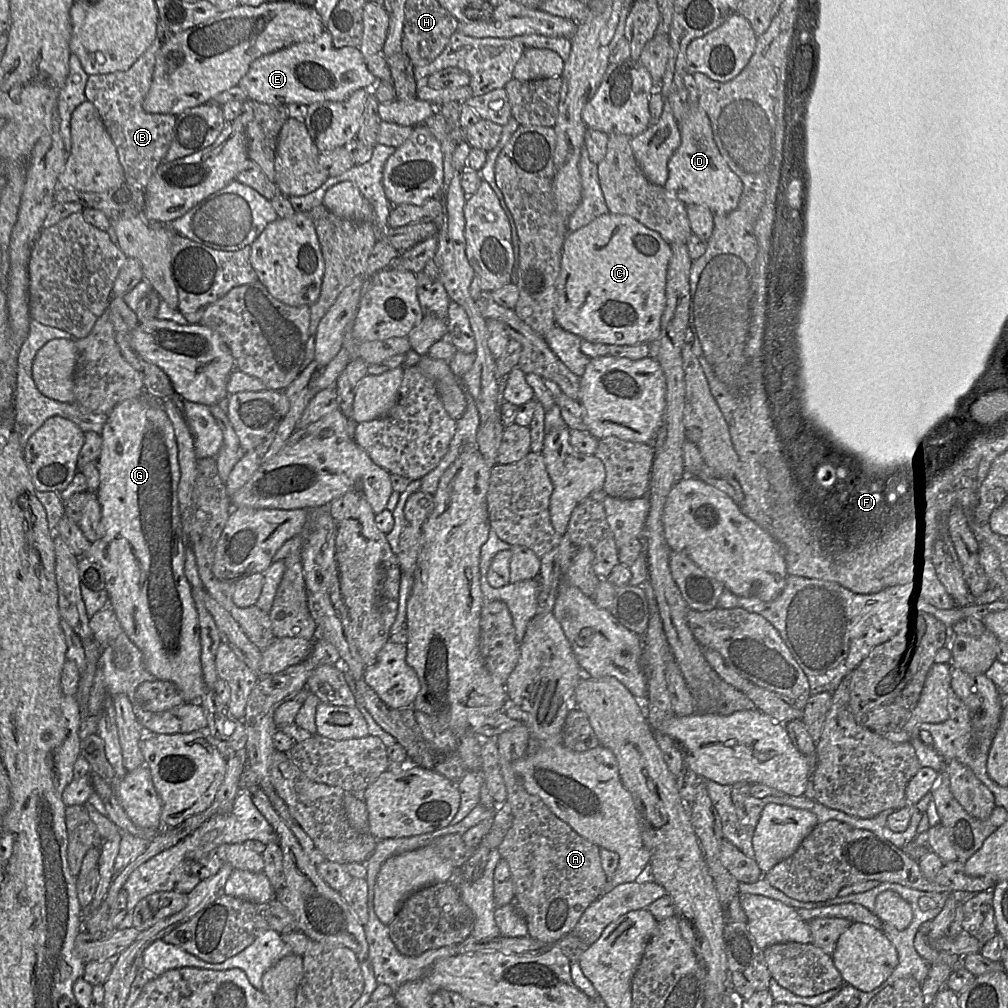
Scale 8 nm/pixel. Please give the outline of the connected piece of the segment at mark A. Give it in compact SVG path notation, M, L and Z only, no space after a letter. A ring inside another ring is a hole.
M519 723L498 736L499 763L507 791L505 803L511 808L513 821L496 850L509 865L514 884L514 903L526 919L528 937L554 943L571 934L586 908L602 894L608 878L601 866L600 848L557 818L538 797L529 794L514 772L513 763L526 754L529 738L530 732L525 723Z

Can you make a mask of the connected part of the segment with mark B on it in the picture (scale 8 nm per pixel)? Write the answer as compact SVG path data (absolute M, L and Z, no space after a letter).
M158 26L154 41L135 63L125 71L89 75L85 86L86 100L97 109L105 128L117 148L125 183L144 189L159 165L164 162L173 135L176 116L148 113L143 109L149 91L156 55L164 42L173 36L167 28Z

